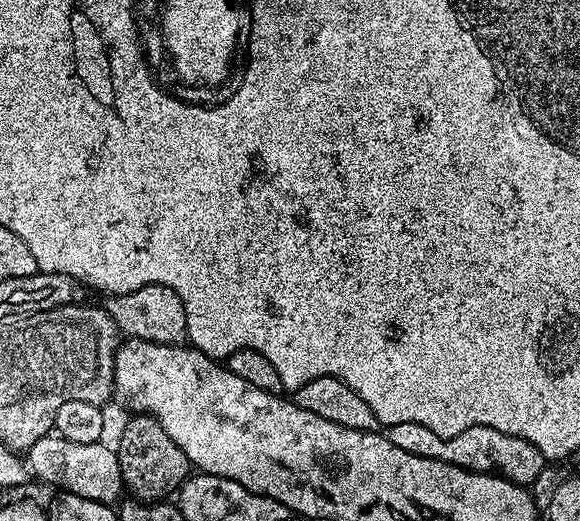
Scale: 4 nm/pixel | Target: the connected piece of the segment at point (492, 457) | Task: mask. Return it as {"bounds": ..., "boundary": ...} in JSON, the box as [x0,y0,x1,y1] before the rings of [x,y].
{"bounds":[385,424,545,487],"boundary":[[[393,424],[386,427],[385,433],[389,444],[397,444],[397,448],[402,448],[404,452],[413,452],[413,456],[425,456],[425,460],[441,460],[474,474],[496,474],[514,486],[530,487],[537,476],[541,475],[545,465],[543,453],[533,448],[529,440],[497,432],[497,428],[474,426],[465,428],[465,432],[457,432],[457,436],[446,438],[437,436],[437,432],[425,428],[425,424]]]}

